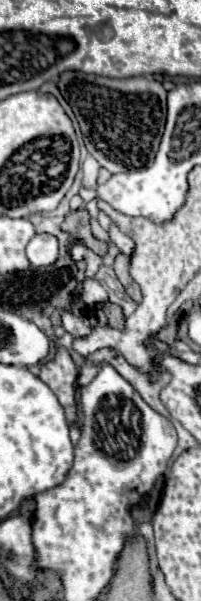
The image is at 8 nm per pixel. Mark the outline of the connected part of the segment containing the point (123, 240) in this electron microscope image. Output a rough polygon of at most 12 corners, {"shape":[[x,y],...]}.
{"shape":[[110,226],[110,242],[122,254],[130,256],[134,252],[132,236]]}

